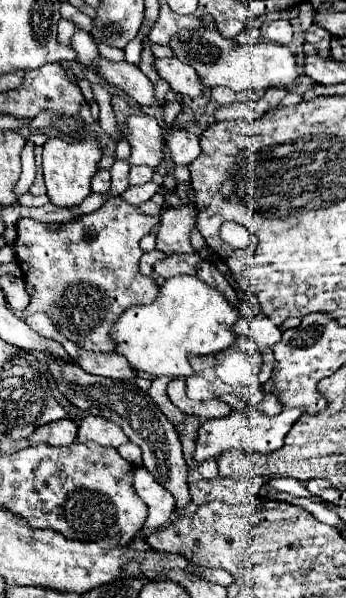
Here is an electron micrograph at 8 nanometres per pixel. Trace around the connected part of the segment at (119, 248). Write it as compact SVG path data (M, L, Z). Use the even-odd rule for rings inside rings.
M120 196L110 198L92 214L64 222L56 230L38 220L18 220L16 262L26 282L36 288L36 296L30 298L24 316L46 312L62 334L78 346L94 352L114 352L110 328L120 314L134 304L148 304L160 294L154 276L144 276L138 270L142 256L138 242L158 224L160 216L146 216L138 206L124 202Z

